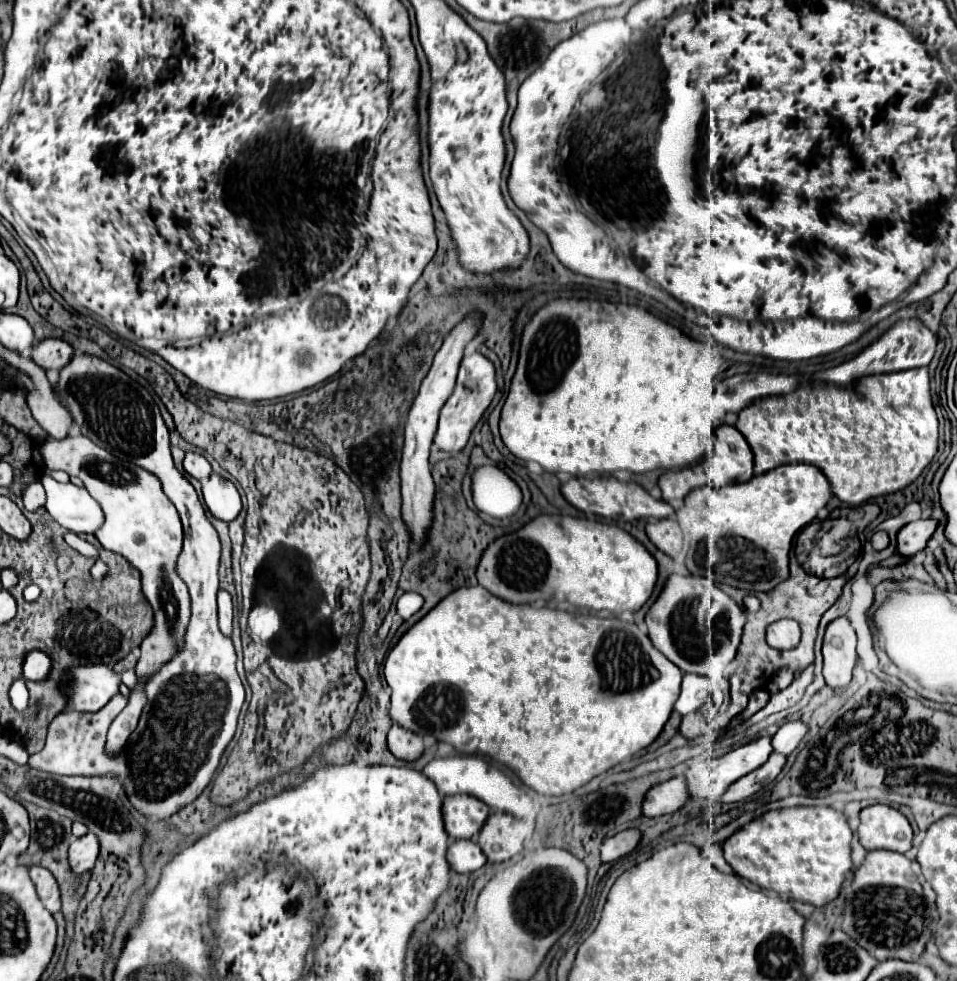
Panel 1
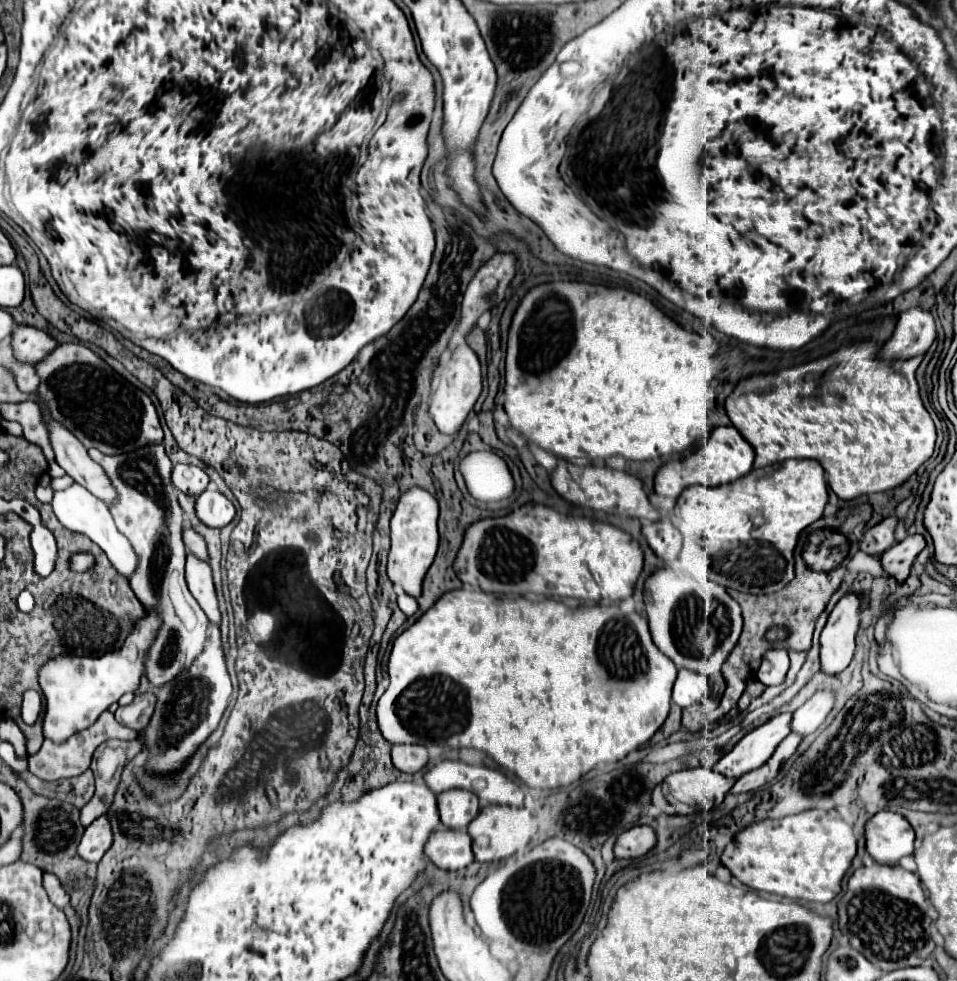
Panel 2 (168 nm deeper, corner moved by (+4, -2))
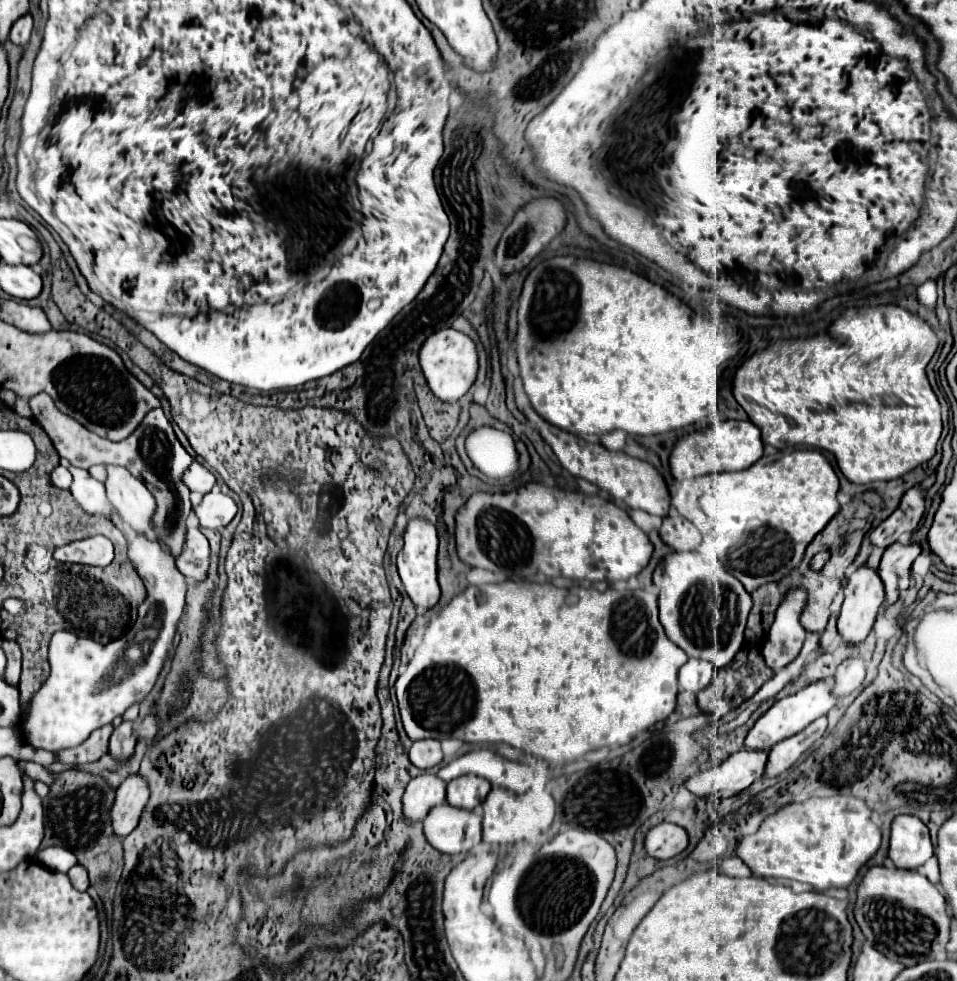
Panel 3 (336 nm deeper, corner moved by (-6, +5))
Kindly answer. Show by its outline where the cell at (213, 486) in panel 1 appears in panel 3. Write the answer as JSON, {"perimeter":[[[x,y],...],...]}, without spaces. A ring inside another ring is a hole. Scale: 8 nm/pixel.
{"perimeter":[[[212,490],[204,496],[202,504],[194,512],[202,528],[218,530],[232,522],[232,518],[236,516],[236,510],[238,510],[236,502],[228,494],[222,494],[220,490]]]}

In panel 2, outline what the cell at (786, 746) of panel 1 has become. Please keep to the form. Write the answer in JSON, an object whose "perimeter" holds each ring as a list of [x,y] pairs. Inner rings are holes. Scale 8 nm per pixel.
{"perimeter":[[[824,689],[814,693],[798,711],[794,711],[792,731],[794,733],[802,731],[802,735],[814,733],[824,723],[826,715],[832,711],[834,697],[836,697],[836,689]]]}

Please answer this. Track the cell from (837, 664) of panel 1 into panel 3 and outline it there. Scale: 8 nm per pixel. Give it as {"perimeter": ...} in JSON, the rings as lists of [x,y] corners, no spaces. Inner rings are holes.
{"perimeter":[[[868,566],[858,568],[844,586],[844,604],[838,616],[838,634],[848,646],[866,640],[880,606],[884,604],[884,584]]]}

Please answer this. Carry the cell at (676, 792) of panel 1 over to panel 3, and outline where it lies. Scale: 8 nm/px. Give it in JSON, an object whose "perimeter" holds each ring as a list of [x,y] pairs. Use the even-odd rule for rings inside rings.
{"perimeter":[[[740,750],[728,756],[722,764],[692,774],[684,782],[684,786],[688,792],[692,792],[698,798],[706,798],[706,796],[732,798],[740,794],[744,788],[748,788],[754,780],[762,778],[766,758],[768,758],[766,752]]]}

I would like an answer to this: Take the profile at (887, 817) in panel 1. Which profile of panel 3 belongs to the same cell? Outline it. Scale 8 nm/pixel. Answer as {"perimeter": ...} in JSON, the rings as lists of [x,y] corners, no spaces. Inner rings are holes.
{"perimeter":[[[900,814],[892,820],[888,858],[898,868],[920,868],[932,852],[928,826],[918,816]]]}

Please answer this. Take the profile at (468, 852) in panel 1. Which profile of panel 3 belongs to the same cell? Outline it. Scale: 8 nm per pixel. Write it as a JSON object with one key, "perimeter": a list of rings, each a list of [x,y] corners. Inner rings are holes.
{"perimeter":[[[440,804],[428,812],[424,834],[438,852],[460,854],[482,840],[482,820],[474,812]]]}

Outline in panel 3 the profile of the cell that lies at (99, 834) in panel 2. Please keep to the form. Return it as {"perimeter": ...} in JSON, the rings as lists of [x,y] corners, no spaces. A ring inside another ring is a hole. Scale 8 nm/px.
{"perimeter":[[[128,776],[116,790],[116,800],[110,810],[112,830],[118,838],[126,838],[138,824],[140,812],[148,802],[148,784],[142,776]]]}

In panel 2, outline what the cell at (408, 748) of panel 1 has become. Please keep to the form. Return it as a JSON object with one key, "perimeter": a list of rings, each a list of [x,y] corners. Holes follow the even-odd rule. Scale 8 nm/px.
{"perimeter":[[[394,745],[392,761],[404,773],[418,773],[428,763],[428,751],[422,745]]]}

